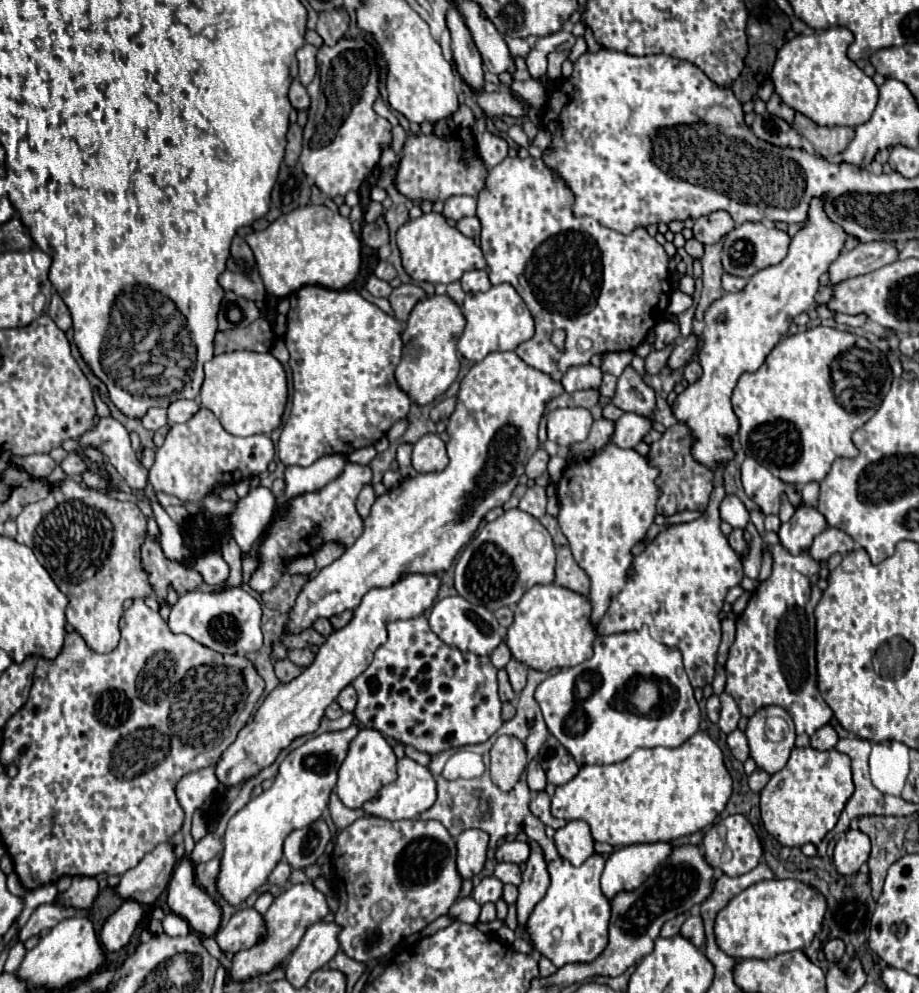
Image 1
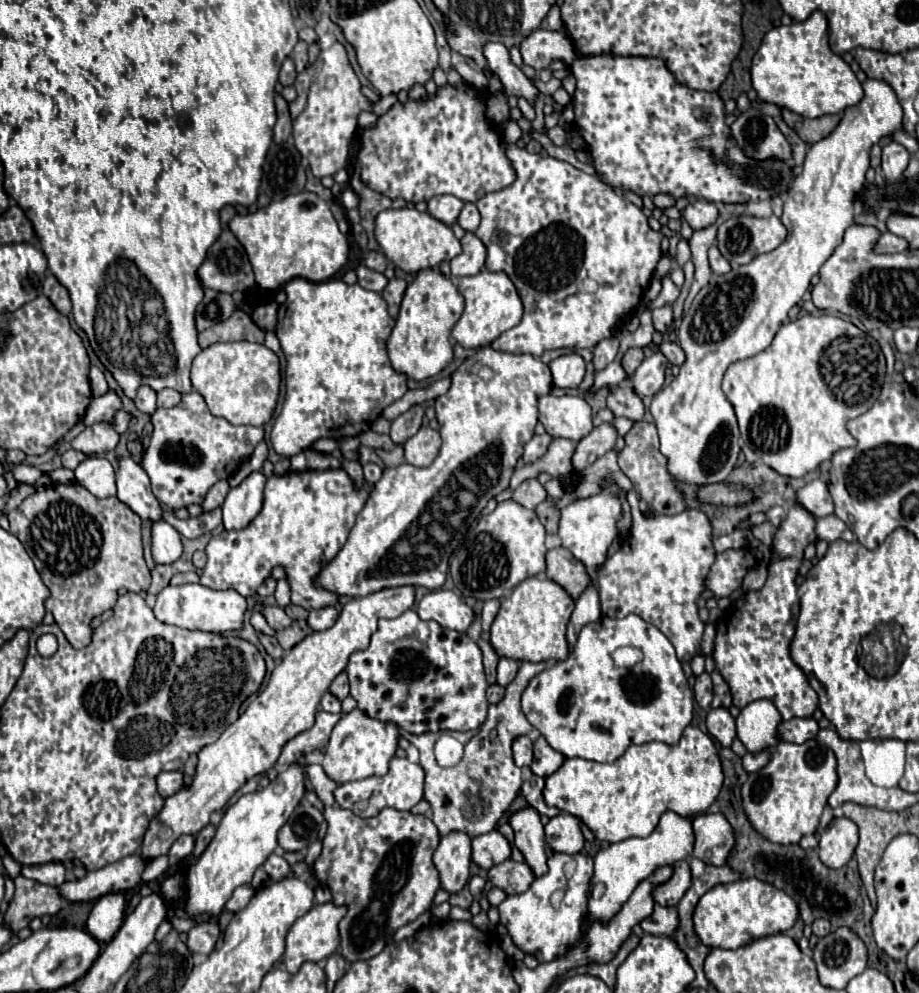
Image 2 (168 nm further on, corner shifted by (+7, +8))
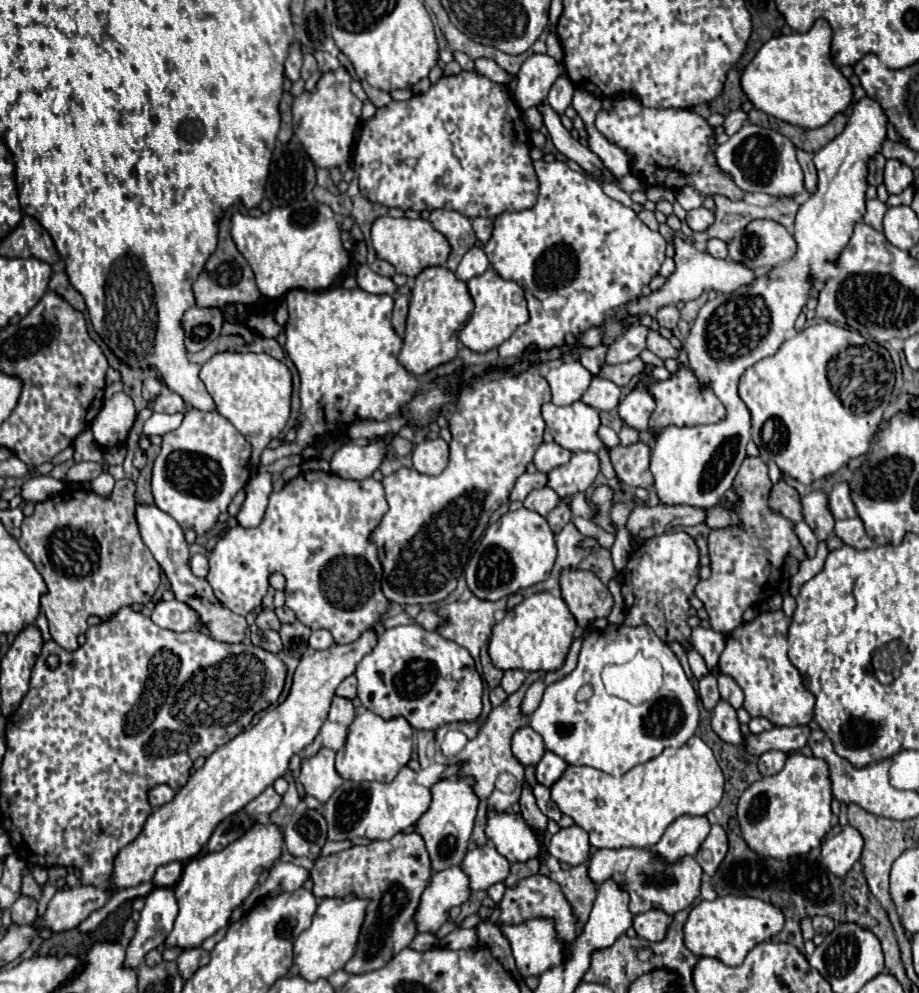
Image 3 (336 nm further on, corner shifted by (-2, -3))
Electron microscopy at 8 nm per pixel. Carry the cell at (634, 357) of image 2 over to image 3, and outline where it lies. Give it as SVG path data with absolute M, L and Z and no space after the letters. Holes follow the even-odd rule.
M637 356L635 360L625 362L625 364L617 364L617 366L607 366L605 364L603 370L599 372L599 376L613 380L617 386L625 386L625 384L631 382L631 378L641 376L643 370L645 370L645 362Z

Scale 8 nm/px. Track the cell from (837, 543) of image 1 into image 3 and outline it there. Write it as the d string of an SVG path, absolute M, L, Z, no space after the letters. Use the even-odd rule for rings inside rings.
M851 518L851 520L837 520L835 522L835 536L843 540L843 544L853 546L857 550L865 550L871 548L873 542L871 538L865 534L863 530L863 522L859 518Z

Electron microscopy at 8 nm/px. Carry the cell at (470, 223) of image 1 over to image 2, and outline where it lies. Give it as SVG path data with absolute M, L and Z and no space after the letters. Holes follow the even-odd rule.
M466 203L462 207L462 213L458 217L458 225L466 231L476 231L478 225L480 225L480 213L478 213L478 207L474 203Z

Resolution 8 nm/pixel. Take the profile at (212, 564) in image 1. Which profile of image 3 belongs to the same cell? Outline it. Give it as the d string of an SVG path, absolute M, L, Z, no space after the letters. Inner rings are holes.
M195 554L195 556L191 558L191 572L193 572L195 576L199 576L199 578L205 578L207 572L209 572L209 560L207 560L207 556Z

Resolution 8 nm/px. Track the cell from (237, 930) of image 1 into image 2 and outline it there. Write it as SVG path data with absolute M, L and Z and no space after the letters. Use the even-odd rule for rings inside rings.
M202 923L202 925L196 925L194 929L188 931L188 939L186 939L186 947L194 953L194 955L208 955L216 941L220 937L220 929L218 925L214 923Z

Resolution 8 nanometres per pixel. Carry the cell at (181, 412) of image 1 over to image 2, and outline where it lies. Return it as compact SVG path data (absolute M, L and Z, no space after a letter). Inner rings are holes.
M162 389L158 395L158 407L174 407L180 403L180 393L174 389Z

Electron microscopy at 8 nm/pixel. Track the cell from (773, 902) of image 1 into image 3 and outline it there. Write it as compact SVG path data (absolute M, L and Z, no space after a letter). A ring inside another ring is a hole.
M719 896L713 902L703 900L691 910L685 924L685 946L697 956L711 956L727 966L739 966L753 946L771 940L783 928L785 914L775 904L751 896Z

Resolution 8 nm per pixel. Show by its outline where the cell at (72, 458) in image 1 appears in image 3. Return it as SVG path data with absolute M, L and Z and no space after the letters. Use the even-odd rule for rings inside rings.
M79 462L73 464L67 472L67 482L73 484L81 484L81 482L91 482L93 478L97 478L101 474L103 466L99 462Z

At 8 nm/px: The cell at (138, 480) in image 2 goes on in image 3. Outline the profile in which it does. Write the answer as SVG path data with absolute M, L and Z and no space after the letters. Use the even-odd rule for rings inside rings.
M137 504L135 506L135 520L139 524L139 532L143 542L147 544L147 548L151 550L151 554L155 556L155 560L161 564L161 570L167 574L167 580L171 584L171 590L175 592L175 598L189 604L193 610L199 612L201 620L207 622L209 626L209 634L219 640L219 642L241 642L245 638L245 630L247 630L247 622L243 616L233 614L231 610L227 610L215 596L211 586L207 584L207 580L193 576L191 568L189 568L189 546L185 542L185 532L181 530L181 526L167 514L161 512L155 504Z

